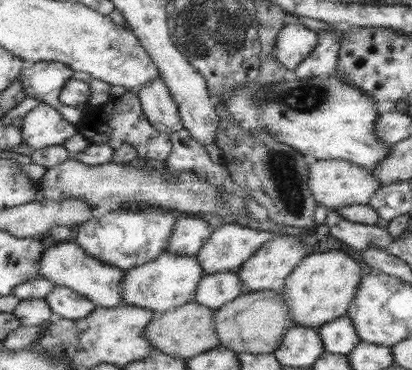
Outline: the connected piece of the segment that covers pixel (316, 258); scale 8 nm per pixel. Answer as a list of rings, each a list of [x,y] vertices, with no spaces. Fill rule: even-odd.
[[[322,250],[304,256],[301,262],[290,272],[282,295],[290,305],[290,320],[294,325],[316,328],[325,322],[344,317],[354,298],[360,278],[362,266],[348,254],[340,250]]]

